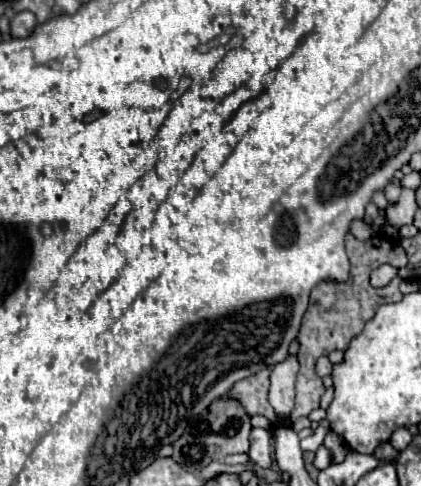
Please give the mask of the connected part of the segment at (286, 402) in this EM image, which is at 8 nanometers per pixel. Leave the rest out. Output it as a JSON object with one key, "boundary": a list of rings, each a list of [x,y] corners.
{"boundary":[[[289,355],[285,361],[277,363],[271,371],[269,401],[281,417],[289,417],[293,409],[293,397],[295,397],[293,385],[295,385],[297,373],[299,373],[297,355]]]}

